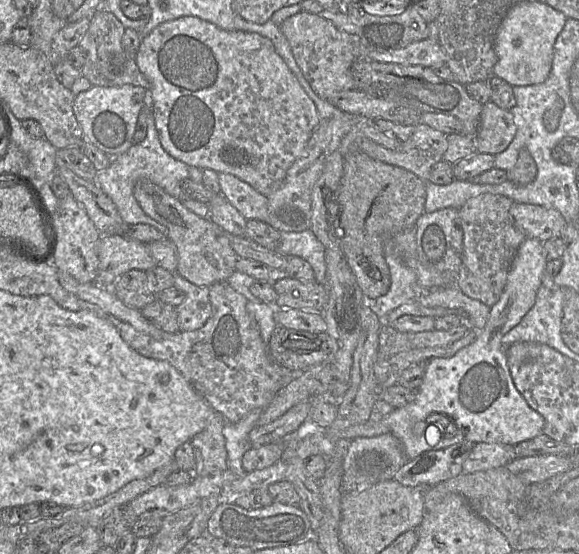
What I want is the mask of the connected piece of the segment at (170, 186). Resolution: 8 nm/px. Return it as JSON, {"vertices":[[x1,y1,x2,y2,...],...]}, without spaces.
{"vertices":[[147,93,147,134,144,140,132,145,125,153,111,160,110,165,98,171,93,182,105,193,116,205,122,221,128,225,147,224,160,232,166,232,166,228,149,217,140,207,134,197,134,186,139,179,148,179,161,187,169,195,180,198,180,183,189,178,189,166,168,154,162,147,155,125,155,117,151,97]]}

